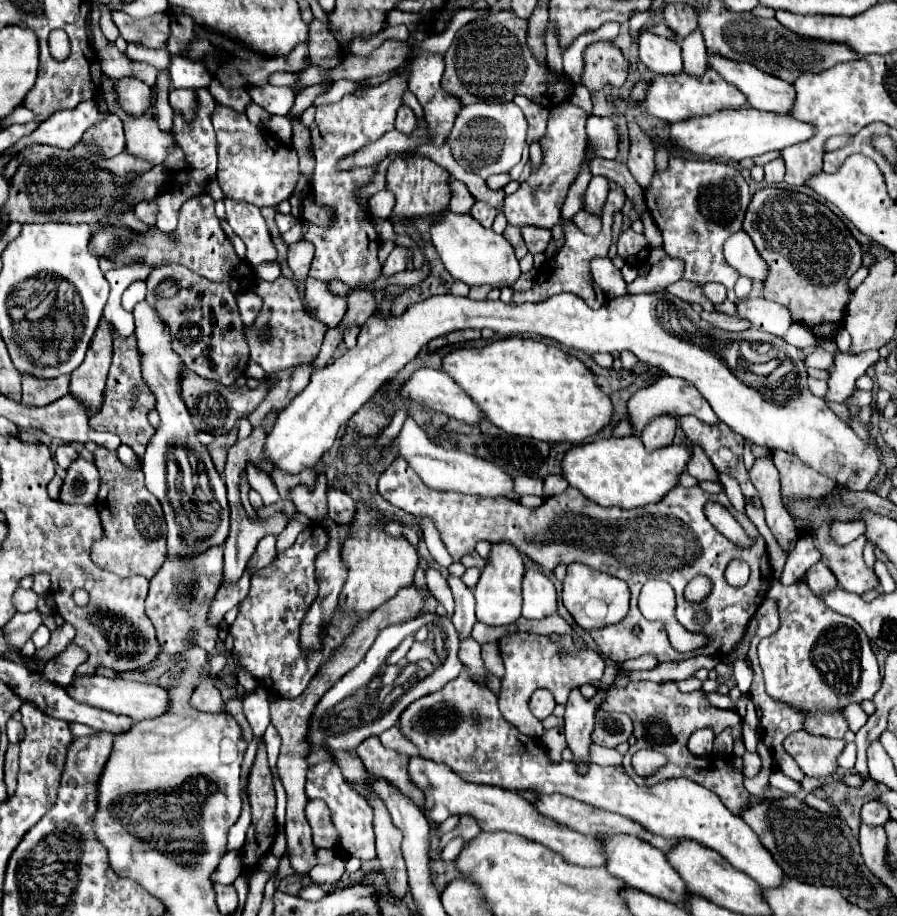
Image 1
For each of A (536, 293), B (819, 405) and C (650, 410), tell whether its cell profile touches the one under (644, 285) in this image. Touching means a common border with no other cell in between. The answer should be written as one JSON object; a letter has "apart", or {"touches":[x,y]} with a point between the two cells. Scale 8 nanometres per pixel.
{"A":"apart","B":{"touches":[647,292]},"C":"apart"}

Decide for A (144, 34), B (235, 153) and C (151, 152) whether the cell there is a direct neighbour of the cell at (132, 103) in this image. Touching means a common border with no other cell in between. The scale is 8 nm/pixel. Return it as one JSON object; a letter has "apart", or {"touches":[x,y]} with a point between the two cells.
{"A":"apart","B":"apart","C":{"touches":[131,115]}}

